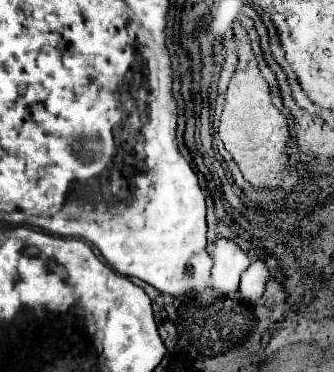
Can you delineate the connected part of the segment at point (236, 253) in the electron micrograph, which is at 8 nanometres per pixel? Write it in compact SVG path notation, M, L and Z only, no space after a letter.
M218 239L212 253L212 285L216 295L232 295L238 291L242 273L248 269L248 255L230 239Z

